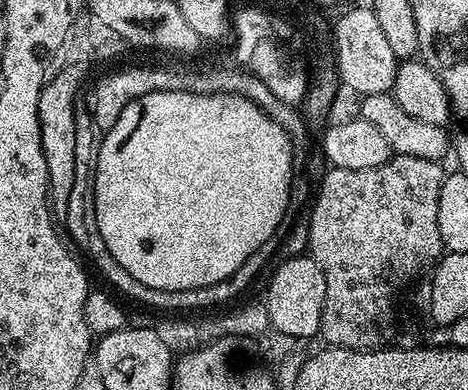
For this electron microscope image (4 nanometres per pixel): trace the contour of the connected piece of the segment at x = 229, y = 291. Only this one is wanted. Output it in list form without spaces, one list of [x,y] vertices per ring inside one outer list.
[[[69,206],[65,229],[71,233],[72,239],[70,238],[70,241],[72,243],[75,241],[81,249],[87,250],[92,264],[107,277],[108,284],[106,283],[106,285],[108,287],[116,286],[125,297],[132,298],[135,302],[144,302],[147,306],[156,306],[159,310],[165,310],[161,312],[187,312],[183,310],[199,310],[202,306],[223,306],[226,302],[233,301],[238,294],[243,294],[250,288],[251,281],[258,276],[259,270],[270,260],[273,254],[272,247],[265,245],[249,260],[245,260],[245,264],[241,264],[241,268],[237,268],[237,272],[233,272],[233,276],[229,276],[217,284],[209,284],[205,288],[158,290],[157,288],[145,288],[145,284],[141,284],[141,280],[133,280],[133,276],[129,276],[129,272],[125,272],[125,268],[121,268],[121,264],[117,264],[117,260],[113,260],[109,248],[105,248],[105,240],[101,240],[99,235],[95,206]]]

